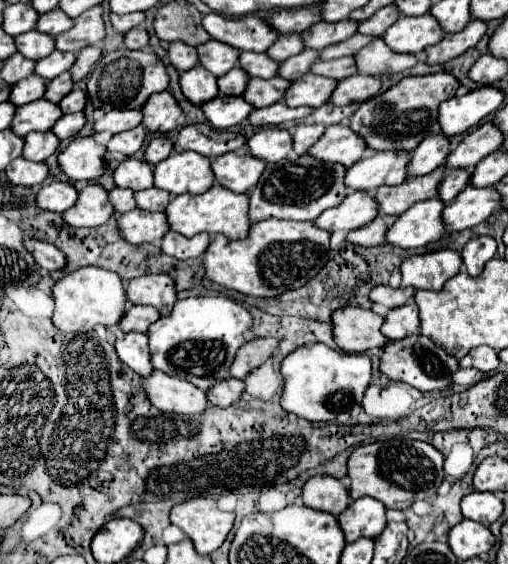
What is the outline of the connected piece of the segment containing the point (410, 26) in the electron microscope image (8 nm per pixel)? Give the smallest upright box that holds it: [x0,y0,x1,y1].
[384,17,444,55]

